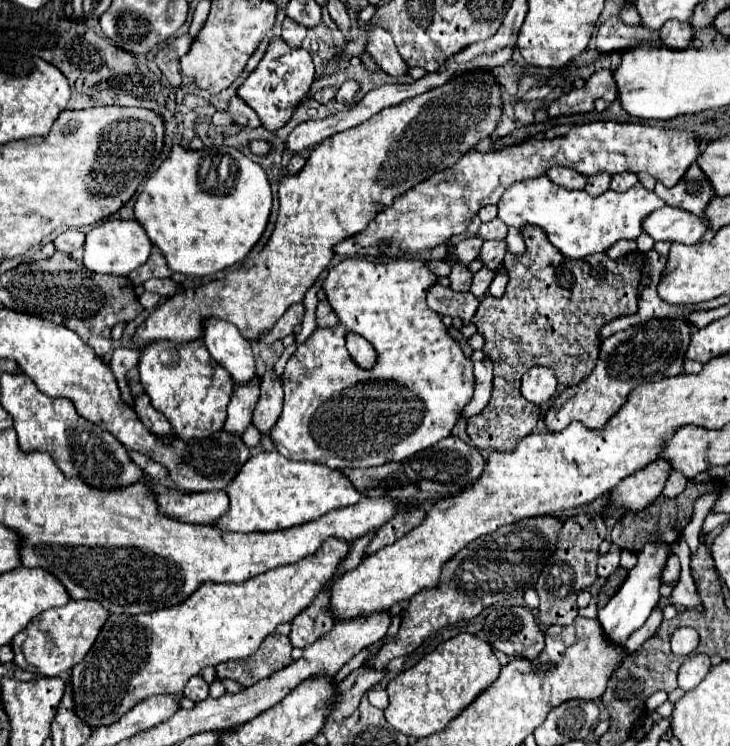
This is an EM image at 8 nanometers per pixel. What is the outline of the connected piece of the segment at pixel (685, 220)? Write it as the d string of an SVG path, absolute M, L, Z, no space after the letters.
M669 205L653 211L643 221L643 233L647 233L653 241L669 241L695 245L701 235L707 231L701 217L693 213L685 213L683 209L673 209Z

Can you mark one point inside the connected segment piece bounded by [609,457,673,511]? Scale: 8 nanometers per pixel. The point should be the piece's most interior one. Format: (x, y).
(634, 492)

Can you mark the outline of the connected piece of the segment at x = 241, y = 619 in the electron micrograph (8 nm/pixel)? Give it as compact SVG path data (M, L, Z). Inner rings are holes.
M331 537L313 555L297 563L283 565L263 575L251 577L245 583L233 585L233 583L209 581L203 583L193 593L193 597L187 597L181 605L173 605L145 615L109 615L107 623L103 625L97 641L93 643L85 659L77 663L71 671L77 715L93 729L99 725L111 725L113 721L123 717L125 711L133 709L143 699L149 699L153 695L181 693L185 683L205 667L215 667L231 659L247 659L259 649L263 639L277 629L277 625L291 623L293 617L297 617L297 613L301 613L315 601L315 597L333 579L337 567L347 557L349 549L351 549L349 541Z

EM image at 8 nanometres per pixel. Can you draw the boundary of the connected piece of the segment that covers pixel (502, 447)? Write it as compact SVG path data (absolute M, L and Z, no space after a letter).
M523 229L527 251L525 255L517 257L507 253L505 267L509 271L509 285L505 295L491 297L485 295L479 303L477 313L473 315L471 323L477 327L477 333L483 335L485 345L483 353L493 363L493 393L489 405L467 423L467 435L477 449L495 449L495 451L513 451L517 443L527 437L539 419L539 409L533 403L525 401L519 391L521 377L527 369L535 365L549 365L555 367L559 363L559 375L571 375L571 381L583 381L593 371L593 365L599 355L599 331L609 321L637 313L637 299L639 299L639 279L643 267L643 255L639 251L629 253L617 261L611 261L607 253L593 253L593 257L583 257L581 261L569 261L561 257L549 241L545 241L545 233L541 229Z

